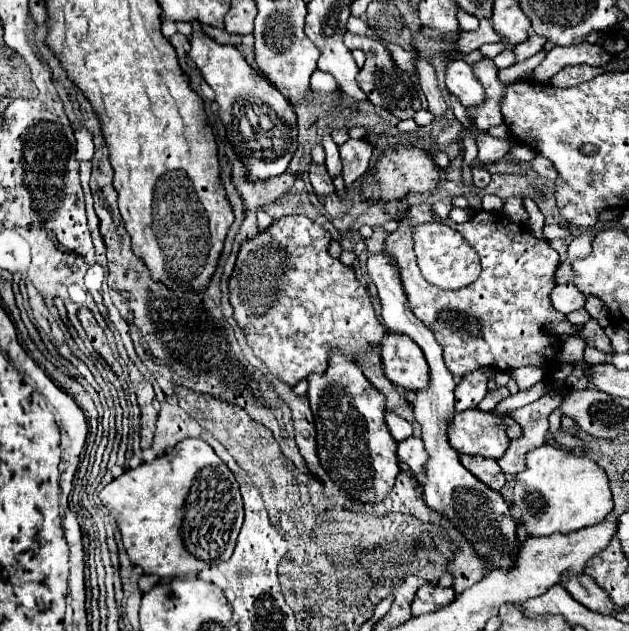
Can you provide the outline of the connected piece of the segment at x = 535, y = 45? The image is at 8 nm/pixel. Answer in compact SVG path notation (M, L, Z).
M530 35L522 45L516 45L516 49L514 49L514 55L516 55L516 61L520 63L520 61L526 61L526 59L530 59L532 55L536 55L538 51L542 51L542 47L544 47L544 43L546 43L546 39L544 37L538 37L538 35Z

